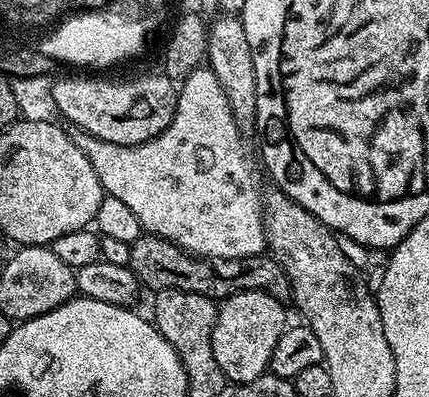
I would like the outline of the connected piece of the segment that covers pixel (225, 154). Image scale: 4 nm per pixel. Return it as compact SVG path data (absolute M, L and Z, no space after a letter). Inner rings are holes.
M202 68L188 74L180 83L173 122L163 132L159 132L159 136L155 136L143 144L124 146L123 144L111 144L107 140L99 140L95 136L86 134L84 130L74 129L71 135L73 142L79 144L83 156L87 156L87 160L91 160L91 168L95 168L95 176L99 176L99 184L101 185L102 191L108 197L127 204L127 208L131 208L131 212L135 212L135 216L139 216L141 228L144 233L154 234L163 240L173 242L179 248L183 248L187 253L196 257L208 258L210 260L224 260L226 258L250 258L256 254L266 253L267 250L263 189L261 190L260 184L257 183L257 174L253 171L253 162L249 159L248 152L245 151L245 142L241 139L240 129L242 130L242 127L239 125L237 117L231 112L231 104L223 92L223 88L219 84L215 72L208 68Z

